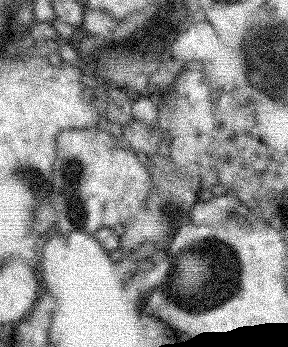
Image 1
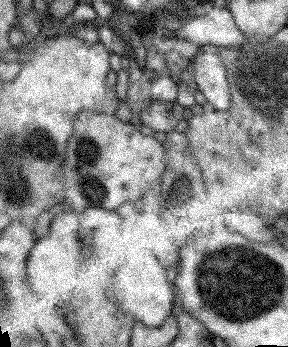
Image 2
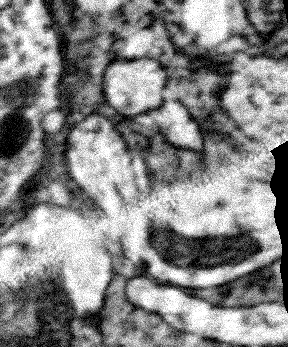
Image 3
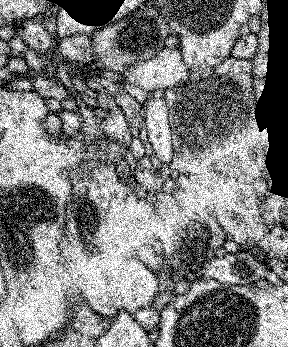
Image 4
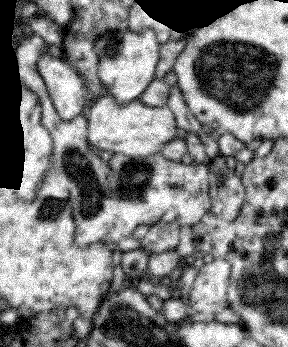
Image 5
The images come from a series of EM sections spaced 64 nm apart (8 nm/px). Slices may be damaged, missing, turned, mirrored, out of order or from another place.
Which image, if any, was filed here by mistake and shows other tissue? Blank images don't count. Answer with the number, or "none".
3

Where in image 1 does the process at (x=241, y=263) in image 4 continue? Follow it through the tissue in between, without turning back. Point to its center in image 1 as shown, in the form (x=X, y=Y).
(x=205, y=213)

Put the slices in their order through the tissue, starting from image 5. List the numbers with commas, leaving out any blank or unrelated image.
5, 1, 2, 4

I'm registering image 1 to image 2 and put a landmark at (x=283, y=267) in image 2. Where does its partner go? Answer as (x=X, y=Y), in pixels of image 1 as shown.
(x=241, y=253)

